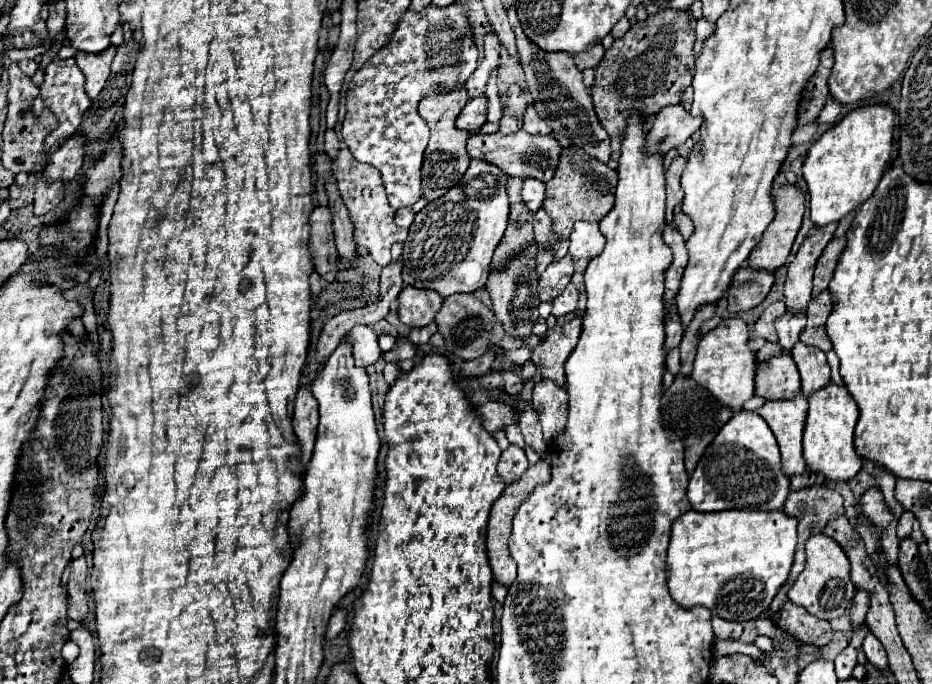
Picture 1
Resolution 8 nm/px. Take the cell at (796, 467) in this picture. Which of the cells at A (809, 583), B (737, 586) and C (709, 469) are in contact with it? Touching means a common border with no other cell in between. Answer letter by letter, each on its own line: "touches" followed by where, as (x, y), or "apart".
A: apart
B: apart
C: touches (776, 442)

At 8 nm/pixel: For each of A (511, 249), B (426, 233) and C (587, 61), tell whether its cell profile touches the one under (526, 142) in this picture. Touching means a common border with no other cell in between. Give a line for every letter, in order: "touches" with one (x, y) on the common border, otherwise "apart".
A: touches (515, 176)
B: touches (491, 163)
C: apart

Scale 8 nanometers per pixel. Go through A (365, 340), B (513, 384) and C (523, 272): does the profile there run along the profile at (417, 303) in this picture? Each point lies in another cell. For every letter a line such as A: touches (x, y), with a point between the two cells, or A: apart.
A: apart
B: apart
C: apart

